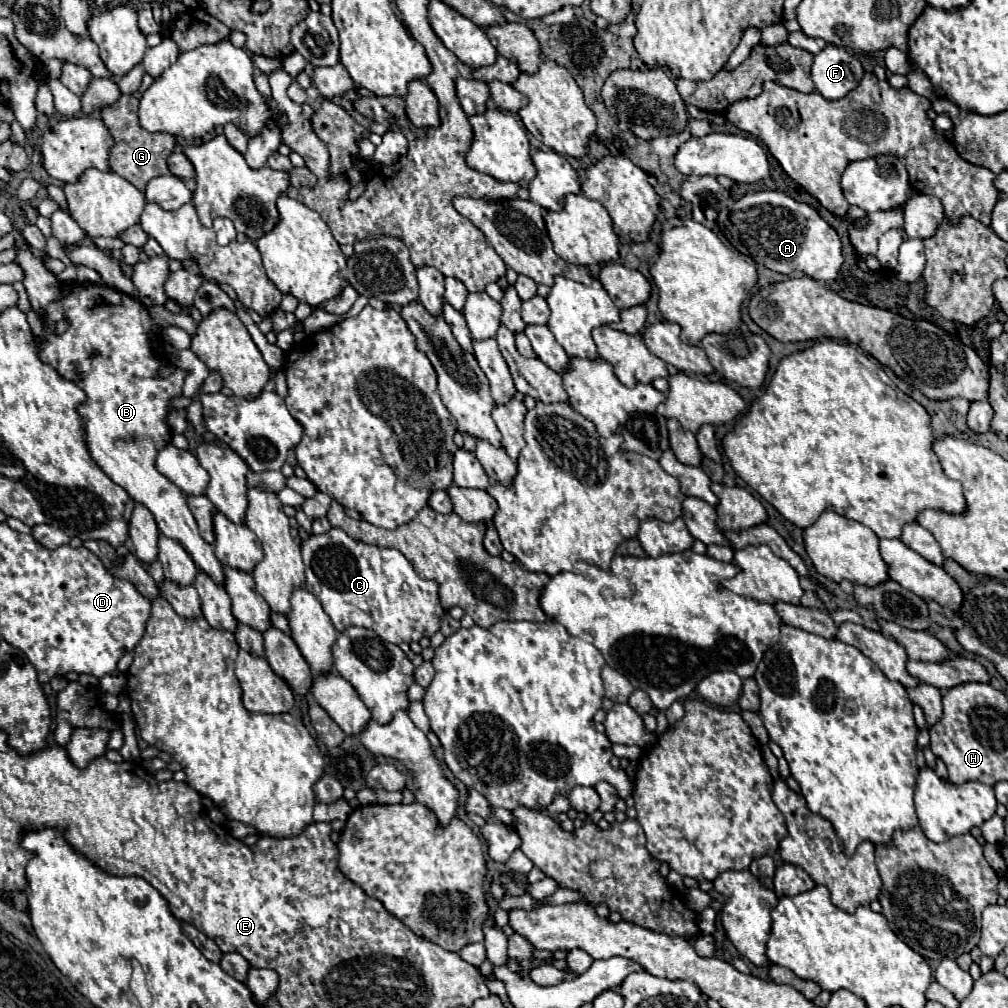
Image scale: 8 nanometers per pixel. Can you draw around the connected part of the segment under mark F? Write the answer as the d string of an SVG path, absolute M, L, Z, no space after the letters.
M828 44L824 50L814 54L810 76L816 90L826 100L838 100L858 86L864 70L860 62L844 48Z

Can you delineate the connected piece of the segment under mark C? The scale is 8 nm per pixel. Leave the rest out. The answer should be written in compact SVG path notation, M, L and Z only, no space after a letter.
M332 528L326 534L310 536L302 542L302 560L306 566L306 590L312 592L324 612L330 616L334 628L338 632L346 630L348 626L362 626L374 630L380 638L400 644L400 642L418 642L422 636L432 636L440 630L440 622L446 616L440 598L438 598L438 582L422 580L412 562L396 548L378 548L364 544L360 540L350 538L344 530Z

